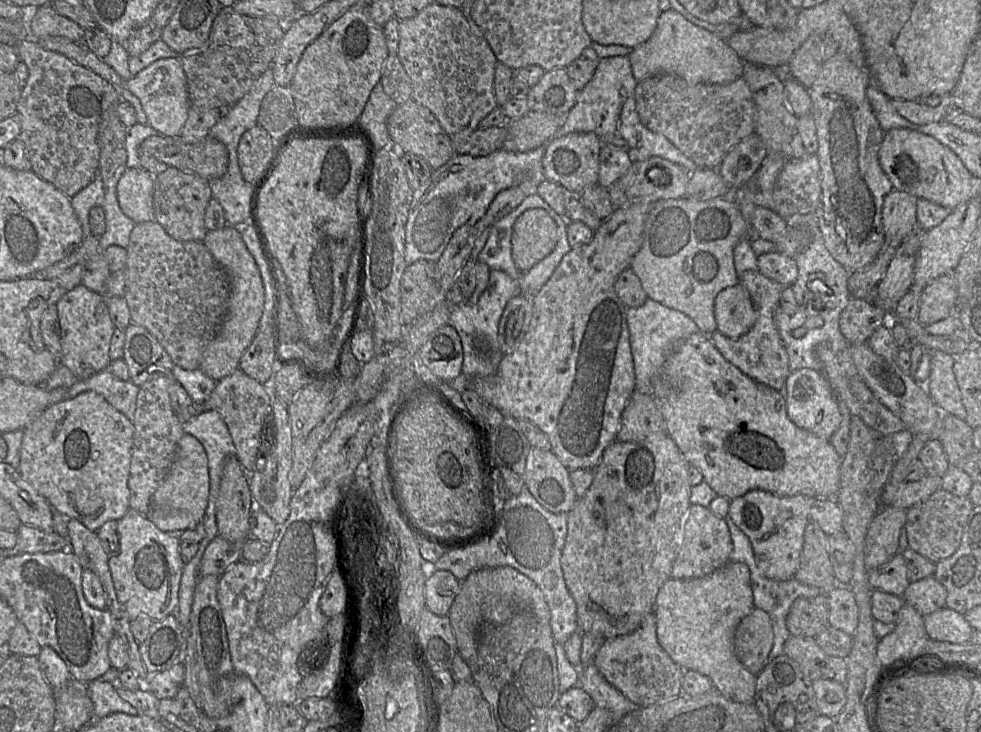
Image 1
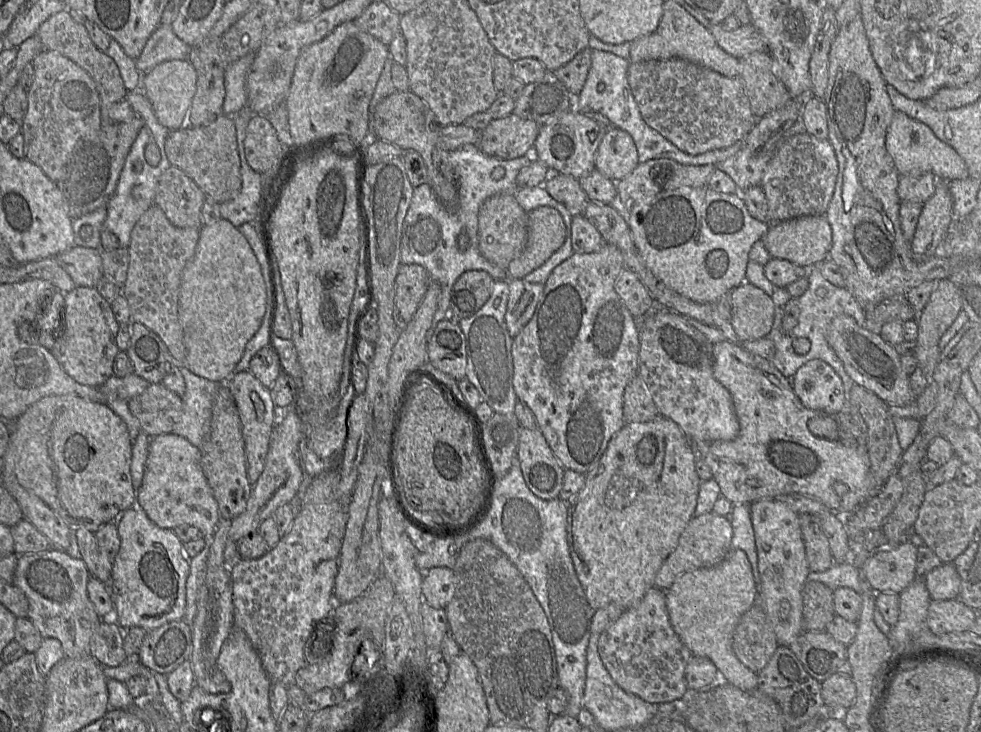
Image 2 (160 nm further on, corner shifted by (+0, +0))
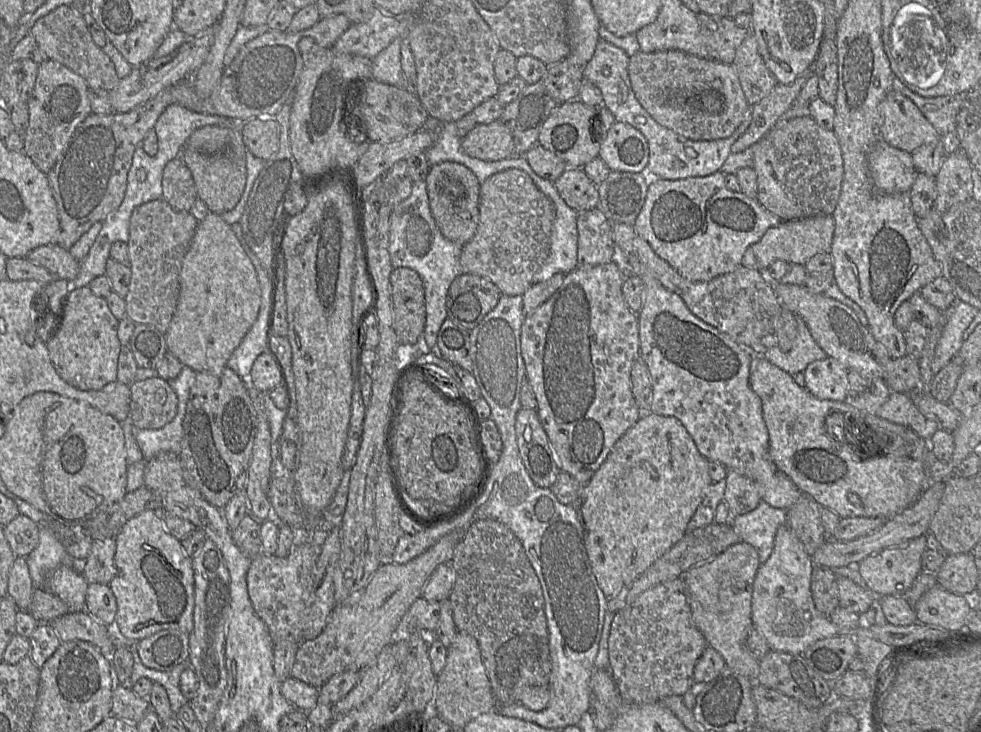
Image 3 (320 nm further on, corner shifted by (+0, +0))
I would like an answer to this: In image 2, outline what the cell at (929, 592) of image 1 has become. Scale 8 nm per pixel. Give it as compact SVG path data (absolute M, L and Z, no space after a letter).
M953 562L942 563L924 577L918 578L924 579L931 600L952 600L959 597L961 591L961 578Z

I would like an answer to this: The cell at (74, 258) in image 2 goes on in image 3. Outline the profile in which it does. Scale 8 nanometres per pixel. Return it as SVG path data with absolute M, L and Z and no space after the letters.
M47 244L33 249L27 259L48 269L55 278L72 281L78 275L80 262L59 244Z

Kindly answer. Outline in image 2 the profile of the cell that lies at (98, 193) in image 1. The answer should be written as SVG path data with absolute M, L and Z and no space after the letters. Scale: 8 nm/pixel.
M106 205L72 221L74 245L101 249L101 226L107 216Z

